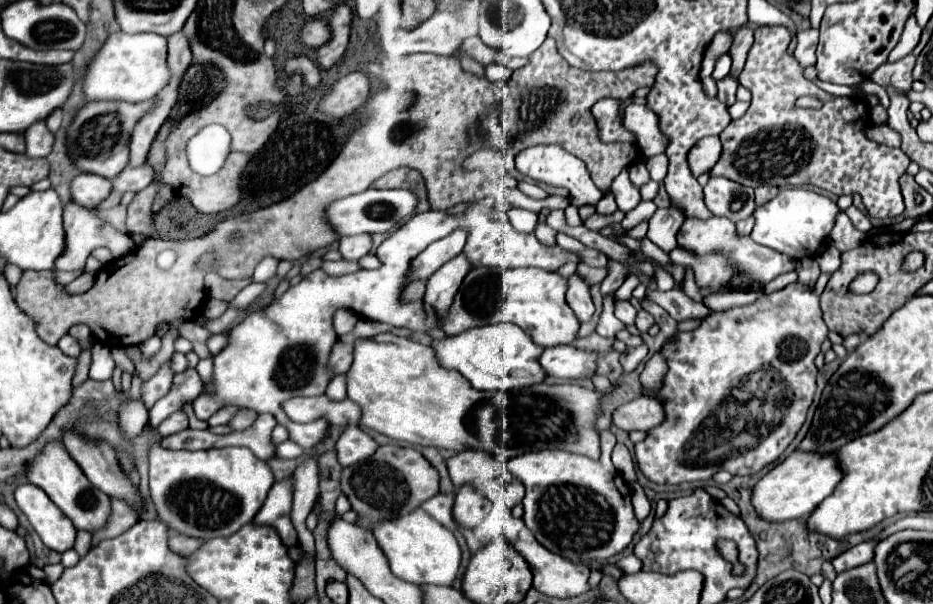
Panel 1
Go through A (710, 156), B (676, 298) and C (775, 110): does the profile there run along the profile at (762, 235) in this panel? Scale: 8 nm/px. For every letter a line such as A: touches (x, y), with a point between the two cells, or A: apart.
A: apart
B: apart
C: touches (791, 186)

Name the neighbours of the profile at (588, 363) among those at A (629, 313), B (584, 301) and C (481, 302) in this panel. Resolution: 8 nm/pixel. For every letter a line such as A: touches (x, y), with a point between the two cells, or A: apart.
A: apart
B: apart
C: touches (558, 345)

